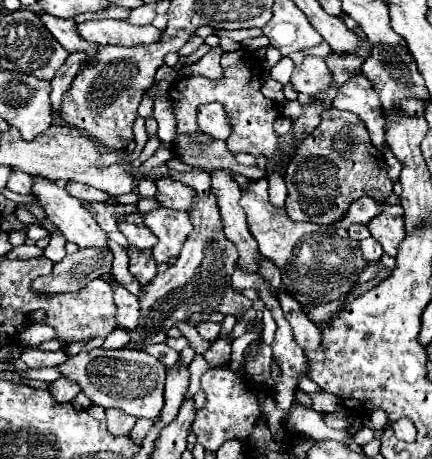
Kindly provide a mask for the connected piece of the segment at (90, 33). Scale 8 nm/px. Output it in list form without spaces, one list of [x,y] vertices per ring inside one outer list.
[[[116,19],[84,21],[78,25],[78,31],[80,37],[84,37],[86,41],[96,41],[98,45],[122,45],[122,47],[150,45],[150,43],[158,43],[164,37],[164,31],[154,25],[136,27]]]

